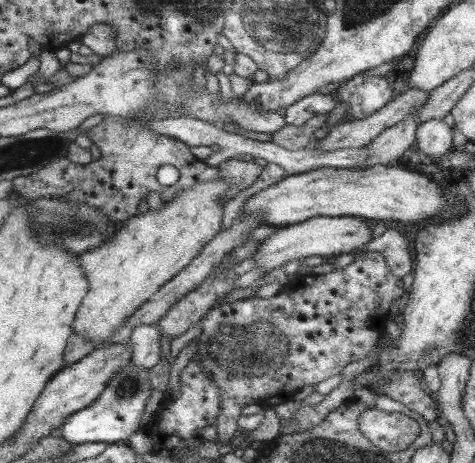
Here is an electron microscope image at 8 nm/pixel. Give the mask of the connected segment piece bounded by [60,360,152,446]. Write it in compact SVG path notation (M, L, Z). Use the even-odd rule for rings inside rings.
M128 362L122 366L110 382L105 386L100 397L92 405L74 413L60 427L60 436L66 442L75 446L85 442L106 442L107 444L118 443L118 440L126 440L130 434L138 432L140 428L140 418L144 414L146 400L150 396L150 382L148 382L148 368L144 370L136 363Z

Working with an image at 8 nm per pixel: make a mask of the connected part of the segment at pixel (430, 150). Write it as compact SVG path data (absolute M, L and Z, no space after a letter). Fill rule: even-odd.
M428 120L417 128L416 146L428 156L428 161L441 162L452 151L452 130L444 121Z

